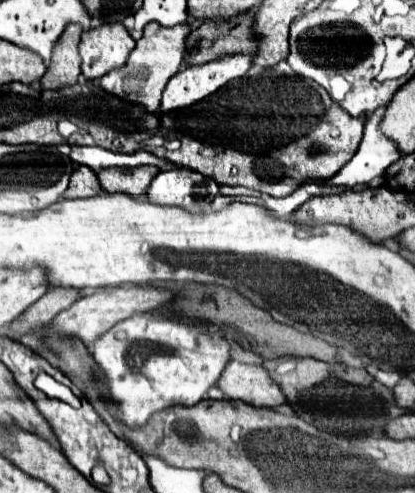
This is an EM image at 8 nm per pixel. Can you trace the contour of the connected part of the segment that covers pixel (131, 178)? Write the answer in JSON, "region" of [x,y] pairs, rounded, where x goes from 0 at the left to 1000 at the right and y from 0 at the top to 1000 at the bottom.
{"region":[[[328,339],[328,343],[241,343],[236,371],[255,391],[304,391],[313,400],[342,400],[347,383],[376,359],[381,343],[371,339]]]}

